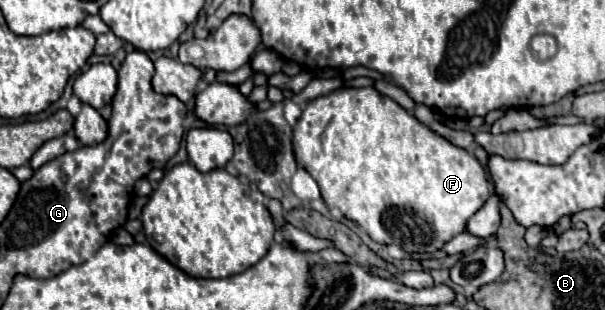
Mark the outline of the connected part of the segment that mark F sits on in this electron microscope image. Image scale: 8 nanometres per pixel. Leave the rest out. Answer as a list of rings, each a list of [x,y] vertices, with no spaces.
[[[366,86],[366,88],[338,88],[330,94],[324,94],[324,96],[318,96],[314,100],[310,100],[308,104],[304,104],[302,108],[302,116],[298,118],[296,126],[292,128],[294,132],[294,138],[292,138],[292,146],[294,146],[294,156],[296,156],[296,162],[318,182],[320,186],[320,192],[322,192],[322,198],[324,202],[328,204],[328,208],[340,208],[340,212],[358,222],[366,232],[368,236],[374,240],[374,242],[380,242],[380,244],[396,244],[400,246],[402,250],[406,252],[420,252],[420,254],[430,254],[430,252],[436,252],[440,250],[452,236],[460,234],[466,226],[466,220],[476,214],[482,204],[490,198],[490,184],[488,184],[488,176],[482,168],[482,164],[476,160],[476,156],[472,156],[470,152],[466,152],[464,148],[458,148],[454,146],[452,142],[448,142],[446,138],[442,138],[440,134],[436,134],[434,130],[426,128],[416,116],[408,114],[400,104],[396,104],[394,100],[382,96],[376,88],[372,86]]]

